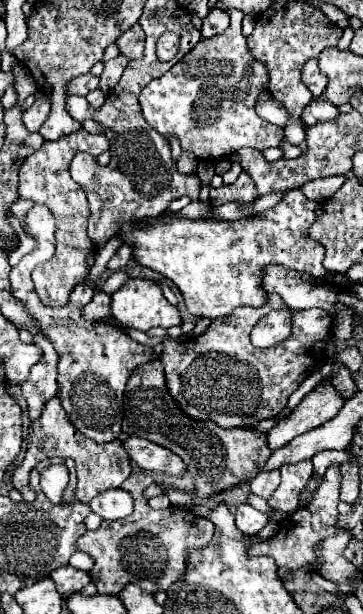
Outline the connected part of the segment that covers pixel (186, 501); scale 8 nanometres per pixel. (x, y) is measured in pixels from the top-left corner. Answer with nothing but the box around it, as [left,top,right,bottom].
[168,491,194,507]

